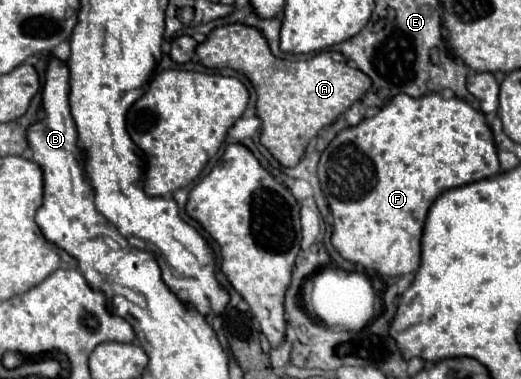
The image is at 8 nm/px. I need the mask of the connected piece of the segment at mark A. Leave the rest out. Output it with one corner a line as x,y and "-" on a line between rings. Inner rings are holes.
226,24
212,30
206,42
198,44
196,54
208,68
234,68
256,88
258,118
262,120
260,142
282,166
296,166
308,142
360,100
372,86
372,80
358,68
352,68
344,54
336,50
320,52
308,60
282,60
270,52
268,40
258,28
244,24

